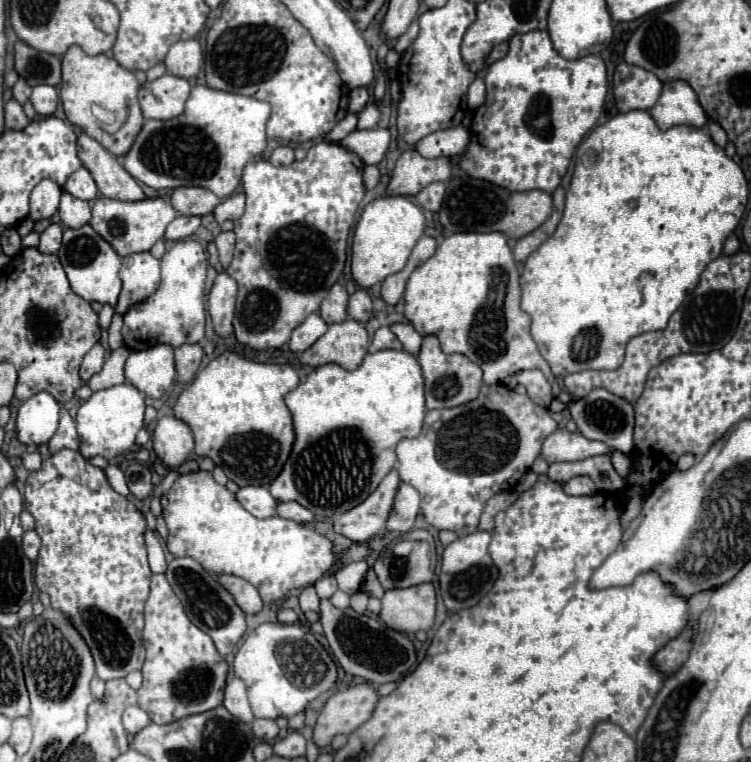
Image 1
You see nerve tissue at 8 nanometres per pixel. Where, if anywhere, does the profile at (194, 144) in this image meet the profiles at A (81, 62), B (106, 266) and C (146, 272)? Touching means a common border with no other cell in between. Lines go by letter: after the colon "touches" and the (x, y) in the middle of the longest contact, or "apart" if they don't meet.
A: touches (135, 140)
B: apart
C: apart

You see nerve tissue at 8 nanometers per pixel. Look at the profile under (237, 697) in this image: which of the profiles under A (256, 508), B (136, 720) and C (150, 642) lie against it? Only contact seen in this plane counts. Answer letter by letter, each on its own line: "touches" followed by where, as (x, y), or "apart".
A: apart
B: apart
C: touches (223, 689)

